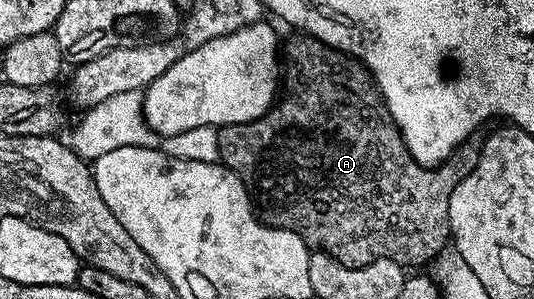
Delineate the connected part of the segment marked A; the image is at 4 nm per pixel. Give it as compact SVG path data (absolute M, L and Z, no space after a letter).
M294 32L291 35L287 42L285 39L280 50L280 62L284 69L280 74L280 93L270 111L251 122L223 126L218 130L218 157L221 165L234 171L239 180L246 185L246 190L250 193L251 203L261 221L265 222L267 226L275 226L277 230L296 232L296 236L305 240L311 251L332 256L345 266L367 266L381 258L392 260L403 268L409 268L409 266L422 268L420 266L424 265L425 262L426 265L433 263L434 259L447 249L448 243L451 241L448 204L452 192L456 188L456 184L460 184L460 180L464 176L468 176L468 172L472 172L472 168L476 168L482 155L482 146L486 142L486 134L482 132L471 134L466 141L458 145L457 150L446 161L440 163L436 168L422 166L408 152L402 139L402 132L392 120L386 107L386 101L382 99L378 85L374 83L369 70L358 59L316 40L310 34Z

